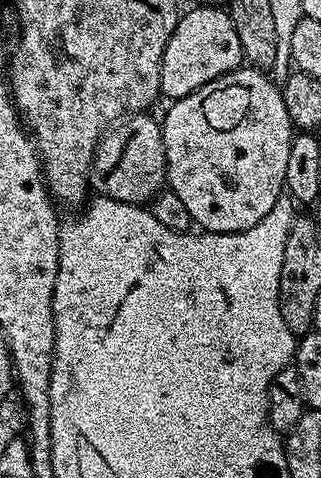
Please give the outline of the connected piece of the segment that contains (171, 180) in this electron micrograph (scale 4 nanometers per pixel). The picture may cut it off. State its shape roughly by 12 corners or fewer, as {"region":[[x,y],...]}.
{"region":[[239,67],[161,118],[168,189],[207,233],[283,196],[296,130]]}

